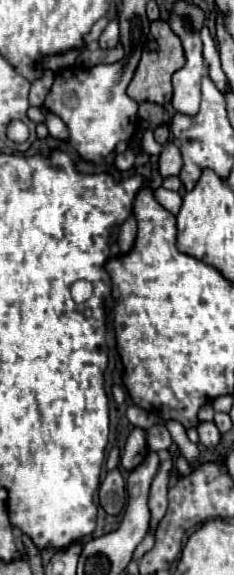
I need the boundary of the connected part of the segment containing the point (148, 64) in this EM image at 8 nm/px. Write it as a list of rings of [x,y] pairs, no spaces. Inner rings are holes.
[[[155,20],[151,22],[151,30],[149,30],[149,38],[141,56],[141,62],[135,70],[135,76],[127,88],[127,94],[137,102],[155,102],[155,104],[169,104],[171,102],[171,74],[177,72],[181,66],[185,64],[185,54],[183,54],[183,46],[181,40],[171,32],[167,22]]]

